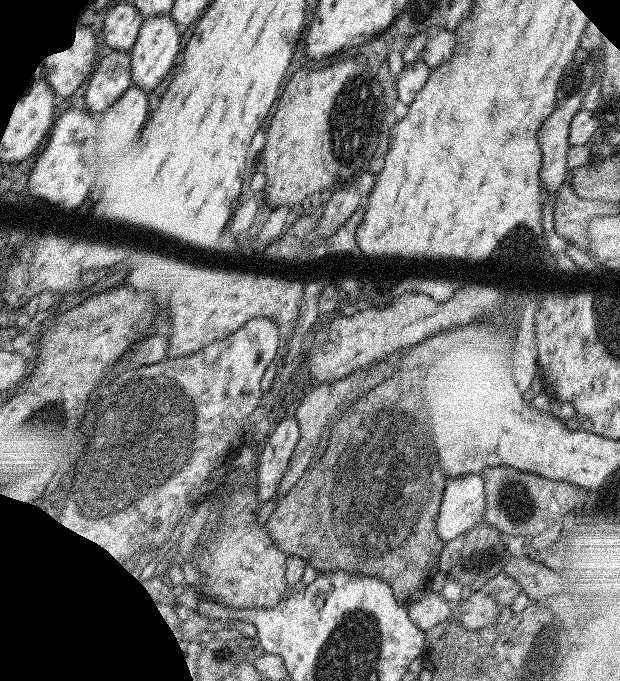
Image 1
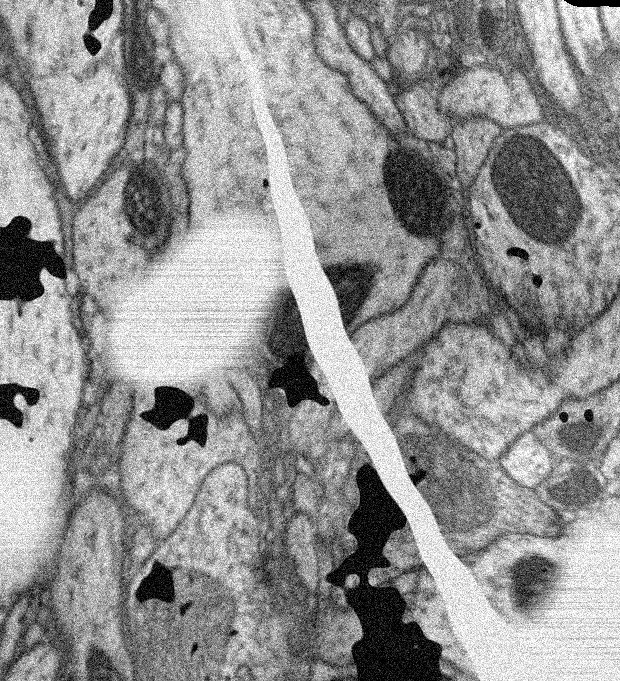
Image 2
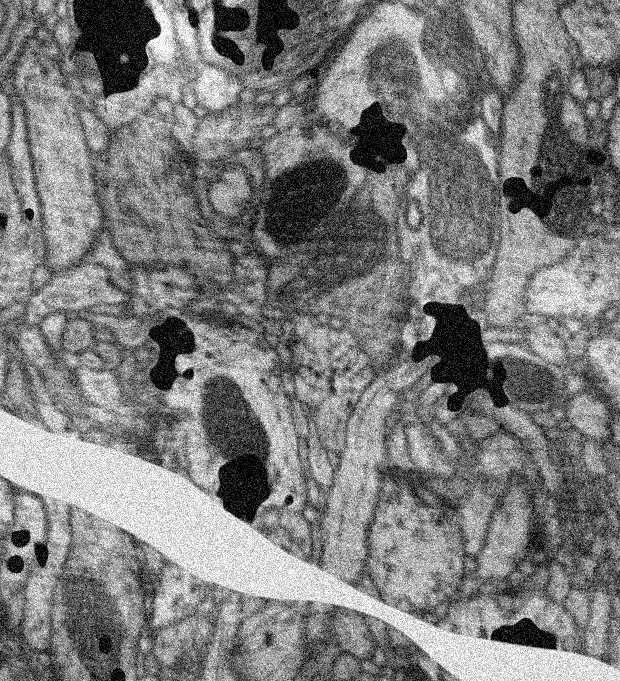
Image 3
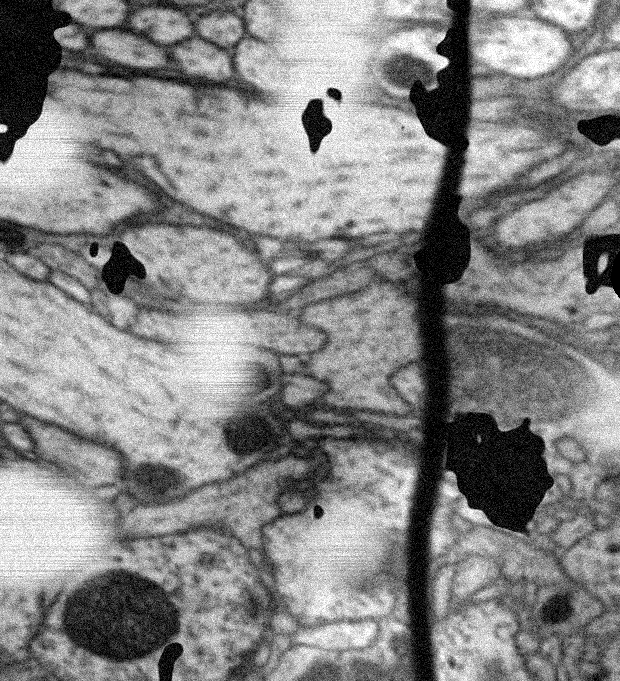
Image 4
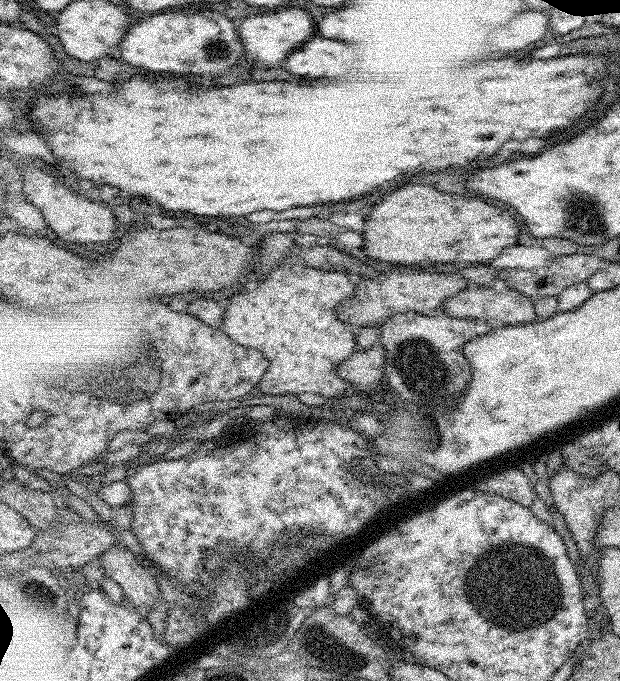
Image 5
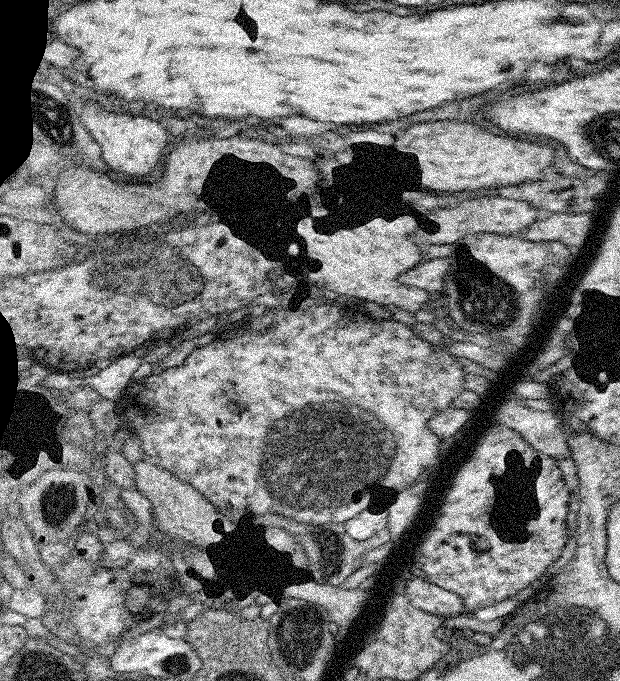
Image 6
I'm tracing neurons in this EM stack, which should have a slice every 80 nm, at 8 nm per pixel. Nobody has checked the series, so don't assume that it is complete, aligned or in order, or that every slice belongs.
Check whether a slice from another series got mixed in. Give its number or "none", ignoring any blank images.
3

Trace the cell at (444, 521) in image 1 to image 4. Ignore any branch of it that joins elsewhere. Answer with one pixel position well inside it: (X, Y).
(343, 634)

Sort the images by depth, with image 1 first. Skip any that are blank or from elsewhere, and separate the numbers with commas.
1, 2, 4, 5, 6

